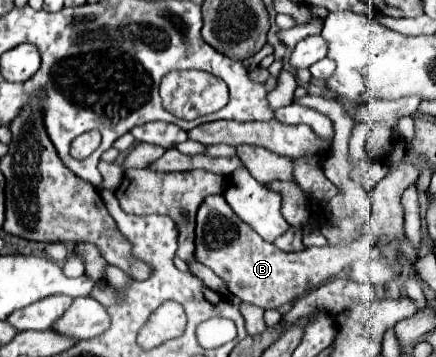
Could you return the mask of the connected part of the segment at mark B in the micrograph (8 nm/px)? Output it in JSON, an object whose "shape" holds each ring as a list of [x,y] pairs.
{"shape":[[[207,195],[197,211],[197,261],[211,267],[221,279],[225,279],[235,297],[261,309],[279,309],[313,287],[329,281],[333,275],[359,259],[359,249],[361,243],[347,247],[327,243],[327,247],[305,247],[297,253],[279,251],[273,243],[263,241],[249,225],[245,225],[227,205],[223,195]]]}

